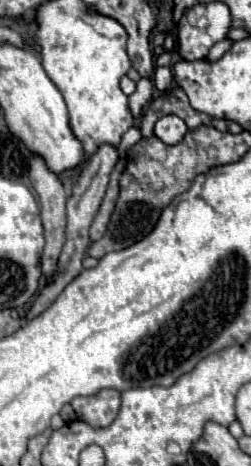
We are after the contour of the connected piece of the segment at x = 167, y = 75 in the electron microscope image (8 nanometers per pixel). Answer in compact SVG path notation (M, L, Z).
M157 68L153 80L155 80L157 89L163 93L171 86L171 83L173 82L173 73L169 68Z

